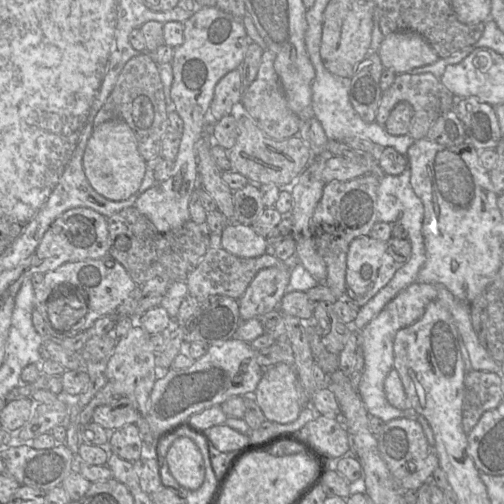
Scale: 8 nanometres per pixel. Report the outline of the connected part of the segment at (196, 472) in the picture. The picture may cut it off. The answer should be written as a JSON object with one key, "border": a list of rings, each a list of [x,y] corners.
{"border":[[[187,437],[177,438],[166,454],[169,472],[186,490],[197,490],[204,481],[205,467],[198,446]]]}

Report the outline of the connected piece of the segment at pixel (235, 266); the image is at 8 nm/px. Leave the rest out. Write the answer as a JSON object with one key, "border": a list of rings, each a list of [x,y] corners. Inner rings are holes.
{"border":[[[210,247],[185,281],[188,294],[195,297],[199,303],[213,296],[228,296],[239,300],[258,271],[274,267],[279,262],[282,261],[268,252],[258,257],[242,258],[229,253],[222,247]]]}

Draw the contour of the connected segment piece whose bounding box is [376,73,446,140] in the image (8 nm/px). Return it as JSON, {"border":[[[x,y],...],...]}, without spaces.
{"border":[[[402,73],[396,76],[391,87],[384,91],[377,110],[376,122],[385,127],[391,111],[400,102],[409,102],[414,108],[414,116],[411,119],[409,135],[415,139],[426,138],[429,129],[442,114],[441,97],[443,89],[446,89],[441,80],[431,73],[410,74]]]}

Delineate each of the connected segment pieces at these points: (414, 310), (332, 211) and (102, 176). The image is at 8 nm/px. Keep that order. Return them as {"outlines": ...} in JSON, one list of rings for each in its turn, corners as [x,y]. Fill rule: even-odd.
{"outlines":[[[[415,282],[395,296],[384,309],[358,332],[358,346],[364,354],[364,372],[358,387],[360,395],[369,416],[375,416],[385,423],[398,418],[416,419],[412,408],[400,410],[389,404],[384,392],[384,382],[389,372],[394,368],[394,338],[396,333],[418,321],[424,314],[426,306],[438,298],[436,285]]],[[[367,174],[349,181],[331,181],[324,186],[323,195],[317,204],[310,220],[310,236],[314,241],[317,253],[325,262],[327,277],[325,284],[331,289],[336,300],[345,292],[347,253],[350,243],[360,237],[368,236],[377,219],[377,186],[372,183],[374,175]]],[[[111,119],[93,129],[83,155],[83,168],[92,188],[112,201],[132,196],[140,187],[146,162],[138,151],[134,131],[124,120]]]]}

